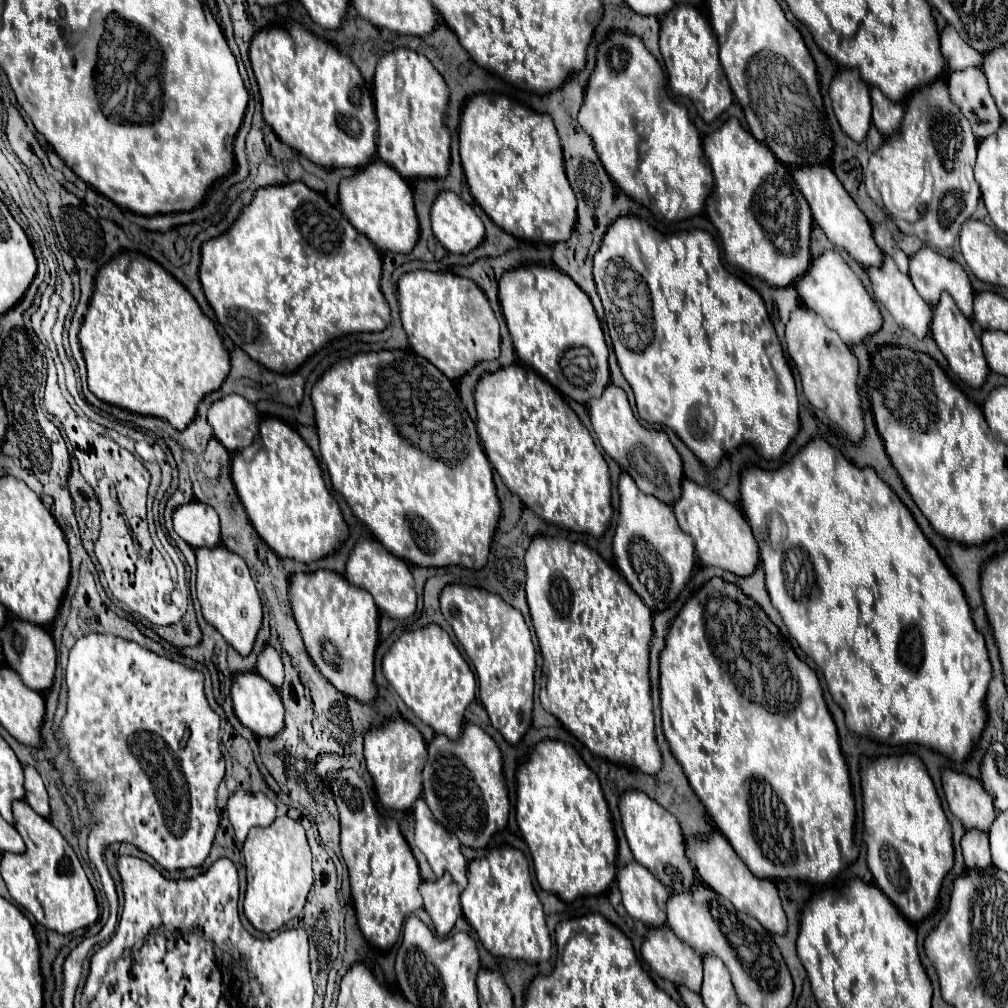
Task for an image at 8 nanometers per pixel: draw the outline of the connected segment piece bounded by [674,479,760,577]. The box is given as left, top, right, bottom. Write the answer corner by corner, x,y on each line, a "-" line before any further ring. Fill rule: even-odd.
684,479
682,495
674,503
674,515
678,519
680,529
684,529
694,539
698,559
704,565
720,567
740,577
752,575
752,571
758,567
760,551
748,521
732,503
728,503
724,497
720,497
712,489
696,485
690,479

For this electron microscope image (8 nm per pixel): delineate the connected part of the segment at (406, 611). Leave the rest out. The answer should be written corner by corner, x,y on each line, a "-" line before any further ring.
362,539
354,545
346,563
346,579
354,587
366,589
374,597
378,609
392,619
406,619
416,611
414,577
408,565
390,551
386,551
376,539

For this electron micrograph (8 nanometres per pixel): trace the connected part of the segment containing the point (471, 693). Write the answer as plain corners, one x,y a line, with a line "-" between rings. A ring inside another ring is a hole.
428,625
420,631
400,635
384,655
382,669
388,683
418,719
430,725
436,733
444,733
452,741
458,739
462,715
476,699
476,677
442,627

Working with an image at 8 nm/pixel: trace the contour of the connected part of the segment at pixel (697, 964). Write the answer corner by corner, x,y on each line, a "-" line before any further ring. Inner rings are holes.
670,927
650,929
644,945
642,957
648,967
662,979
672,981
674,985
684,985
692,991
702,987
702,957
692,951
686,943
680,943

